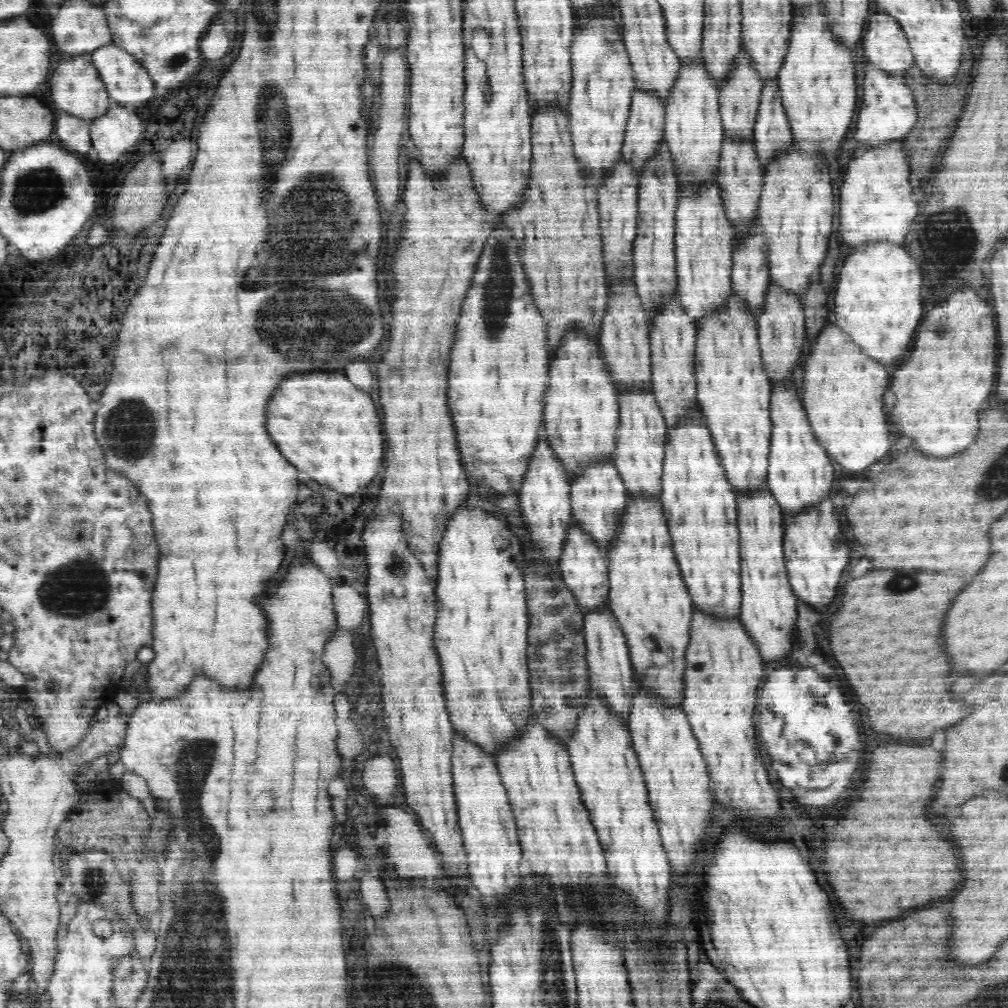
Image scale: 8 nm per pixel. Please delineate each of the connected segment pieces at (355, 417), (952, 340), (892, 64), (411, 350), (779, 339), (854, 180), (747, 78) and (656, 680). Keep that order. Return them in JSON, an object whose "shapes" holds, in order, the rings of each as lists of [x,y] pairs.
{"shapes":[[[[342,374],[294,376],[294,380],[286,380],[286,384],[282,384],[282,392],[278,392],[278,396],[274,396],[274,404],[270,404],[270,432],[274,432],[274,440],[278,440],[278,448],[286,452],[286,460],[290,460],[290,464],[306,472],[316,482],[328,484],[332,490],[342,494],[356,494],[360,488],[368,486],[384,462],[382,422],[372,398],[350,384]]],[[[976,290],[954,292],[940,308],[928,312],[922,322],[914,350],[906,358],[902,366],[896,368],[894,378],[890,382],[890,392],[896,396],[896,404],[890,410],[890,420],[894,420],[894,428],[898,428],[900,436],[912,438],[922,452],[930,452],[930,456],[952,456],[954,452],[962,452],[968,448],[980,426],[980,404],[988,398],[996,380],[996,322],[994,310],[988,306],[984,298],[976,294]]],[[[876,12],[867,18],[862,46],[863,57],[884,72],[900,75],[915,64],[901,25],[888,13]]],[[[411,153],[410,165],[408,168],[408,178],[405,190],[401,195],[401,202],[406,206],[406,212],[403,216],[403,227],[400,231],[400,237],[397,242],[397,248],[394,253],[394,266],[392,266],[392,274],[394,274],[394,304],[392,304],[392,324],[390,324],[390,332],[388,332],[388,352],[382,356],[376,372],[378,372],[378,400],[382,406],[384,416],[384,424],[386,424],[386,442],[388,442],[388,450],[386,450],[386,474],[384,474],[384,482],[382,482],[382,490],[380,490],[380,498],[378,498],[378,508],[376,514],[386,514],[390,508],[402,508],[404,514],[404,536],[408,540],[410,550],[414,552],[414,556],[422,562],[424,570],[428,572],[432,584],[436,584],[436,566],[438,566],[438,542],[444,534],[444,526],[436,526],[436,518],[438,514],[452,514],[456,508],[460,510],[460,506],[466,504],[468,493],[470,492],[470,483],[466,479],[466,472],[462,470],[462,464],[459,463],[458,447],[454,442],[454,425],[451,422],[450,407],[448,406],[448,380],[450,375],[449,364],[451,350],[453,347],[455,328],[460,318],[461,304],[469,291],[470,283],[472,283],[473,274],[476,272],[477,262],[480,259],[482,249],[485,242],[492,234],[493,218],[486,214],[481,204],[479,204],[478,194],[475,194],[474,186],[471,184],[471,171],[466,164],[466,159],[458,158],[452,166],[449,174],[442,178],[440,182],[431,182],[431,178],[426,176],[419,162],[415,162],[414,154]]],[[[771,280],[766,289],[762,308],[760,316],[757,317],[757,331],[764,369],[768,378],[772,378],[774,382],[784,382],[792,374],[796,362],[802,356],[804,348],[802,338],[807,336],[807,332],[804,332],[805,310],[800,296],[795,298],[794,295],[779,290]]],[[[894,139],[881,145],[872,145],[865,149],[862,147],[860,152],[856,152],[862,156],[858,156],[858,158],[852,156],[854,160],[850,160],[844,184],[840,188],[840,234],[846,244],[858,246],[858,244],[878,242],[878,240],[902,244],[906,234],[910,232],[910,226],[916,220],[916,216],[919,214],[918,206],[921,204],[916,204],[912,200],[912,186],[908,184],[909,159],[905,155],[901,142],[902,139]]],[[[743,48],[743,52],[737,56],[737,68],[732,72],[732,78],[728,78],[724,86],[719,89],[719,113],[724,127],[724,136],[731,140],[753,140],[763,84],[752,69],[752,64],[754,63],[750,63]]],[[[630,496],[630,512],[626,512],[626,528],[622,528],[622,540],[614,548],[614,556],[609,559],[609,600],[608,606],[618,621],[626,638],[630,660],[635,672],[635,682],[643,694],[653,695],[666,708],[680,708],[685,698],[684,652],[689,646],[689,636],[694,606],[686,592],[686,583],[678,572],[678,562],[674,560],[674,547],[663,515],[660,500],[639,500],[640,496]]]]}

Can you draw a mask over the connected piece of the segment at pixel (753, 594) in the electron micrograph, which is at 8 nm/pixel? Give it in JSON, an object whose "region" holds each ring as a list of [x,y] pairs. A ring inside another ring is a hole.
{"region":[[[768,486],[752,496],[737,496],[741,548],[741,611],[738,618],[763,662],[792,652],[798,597],[793,593],[785,565],[785,523]]]}

